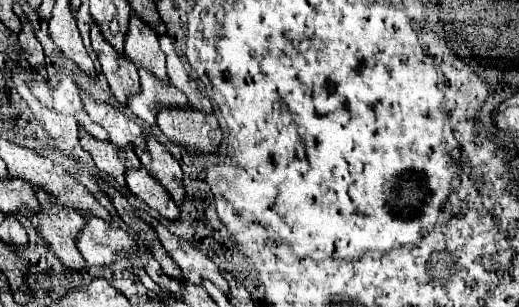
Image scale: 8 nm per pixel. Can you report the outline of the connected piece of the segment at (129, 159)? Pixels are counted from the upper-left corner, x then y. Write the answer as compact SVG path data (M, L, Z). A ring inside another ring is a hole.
M80 128L80 144L94 158L96 168L102 174L114 178L122 190L126 190L124 180L126 172L130 168L142 166L134 150L118 150L118 146L114 146L112 142L98 142L96 138L90 138L90 134L82 134L82 128Z

